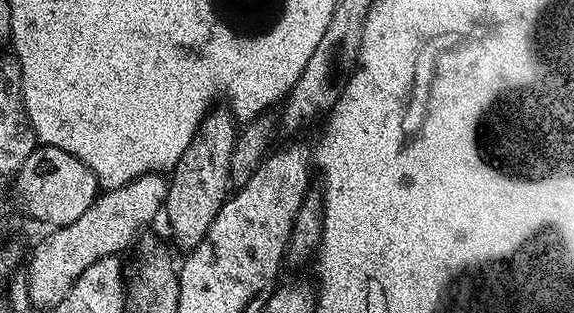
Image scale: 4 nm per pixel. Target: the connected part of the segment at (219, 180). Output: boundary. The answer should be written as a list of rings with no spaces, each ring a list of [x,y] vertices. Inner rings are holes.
[[[218,105],[207,111],[196,129],[188,149],[178,158],[168,175],[164,219],[174,239],[189,253],[208,233],[216,213],[228,198],[231,190],[230,154],[238,139],[239,124],[225,106]],[[227,190],[227,191],[226,191]]]

